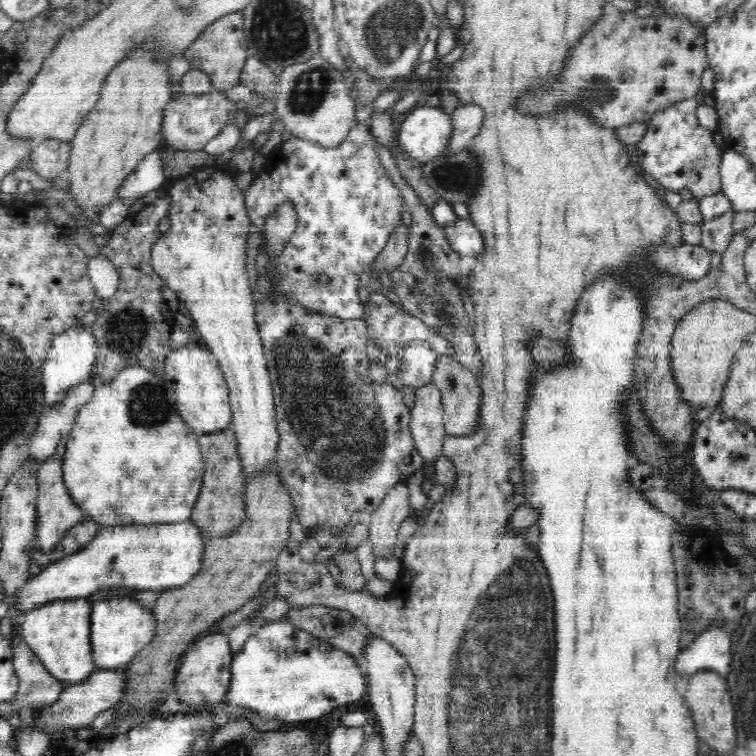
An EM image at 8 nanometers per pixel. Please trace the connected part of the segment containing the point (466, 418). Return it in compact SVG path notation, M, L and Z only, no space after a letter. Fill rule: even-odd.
M440 357L432 372L432 383L441 392L443 404L443 421L446 435L465 435L473 431L480 407L481 388L474 376L460 361L454 357Z

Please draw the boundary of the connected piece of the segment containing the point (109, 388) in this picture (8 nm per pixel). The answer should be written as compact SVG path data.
M126 366L120 370L109 383L95 388L92 398L80 408L73 423L72 430L67 437L67 445L63 459L63 481L66 483L71 498L85 512L88 519L94 519L100 526L120 526L128 523L175 523L190 521L192 508L200 497L201 482L205 472L204 459L198 444L198 435L188 426L177 410L174 388L165 382L162 376L154 374L146 367Z

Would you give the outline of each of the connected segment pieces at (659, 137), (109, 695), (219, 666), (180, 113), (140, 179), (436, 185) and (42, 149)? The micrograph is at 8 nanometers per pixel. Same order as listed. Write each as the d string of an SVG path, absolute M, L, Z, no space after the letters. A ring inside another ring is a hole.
M695 98L674 103L661 109L647 123L642 140L636 145L639 165L656 179L667 191L684 193L685 196L702 200L704 196L721 192L719 173L724 150L718 136L702 126L697 119Z
M98 669L93 671L86 681L68 685L55 704L46 706L44 710L40 711L40 716L34 723L35 728L48 736L62 732L63 729L90 728L90 724L94 722L97 714L108 710L109 707L120 701L121 690L120 669Z
M225 631L210 633L194 641L185 652L176 673L176 700L189 707L222 702L231 692L232 660L233 654Z
M210 91L206 94L182 93L165 104L162 135L164 142L175 150L203 150L206 143L236 120L235 101L224 93Z
M151 152L128 174L120 190L118 190L118 199L120 201L123 198L138 199L152 190L160 189L166 180L164 162L160 152Z
M468 148L451 156L444 154L421 166L428 184L449 203L468 204L476 196L480 186L480 164Z
M46 138L36 143L29 154L29 169L44 180L54 180L67 170L70 152L70 142Z

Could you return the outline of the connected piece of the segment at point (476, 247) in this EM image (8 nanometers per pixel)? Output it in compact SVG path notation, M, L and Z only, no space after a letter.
M458 218L456 222L444 226L443 231L449 246L460 256L476 257L482 254L485 245L472 220Z

